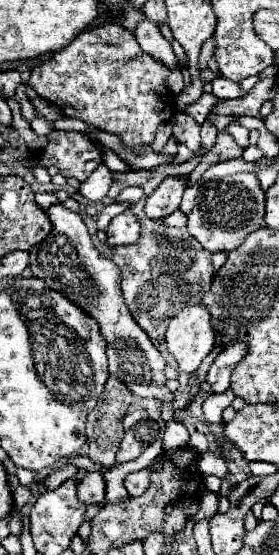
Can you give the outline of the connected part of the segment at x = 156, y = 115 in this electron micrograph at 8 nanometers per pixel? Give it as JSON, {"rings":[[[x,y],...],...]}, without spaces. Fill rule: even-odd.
{"rings":[[[110,22],[74,38],[64,50],[30,72],[28,86],[48,102],[56,104],[64,116],[92,124],[120,136],[124,148],[140,150],[154,142],[160,124],[176,114],[174,94],[166,88],[170,70],[150,54],[142,52],[132,32]]]}

